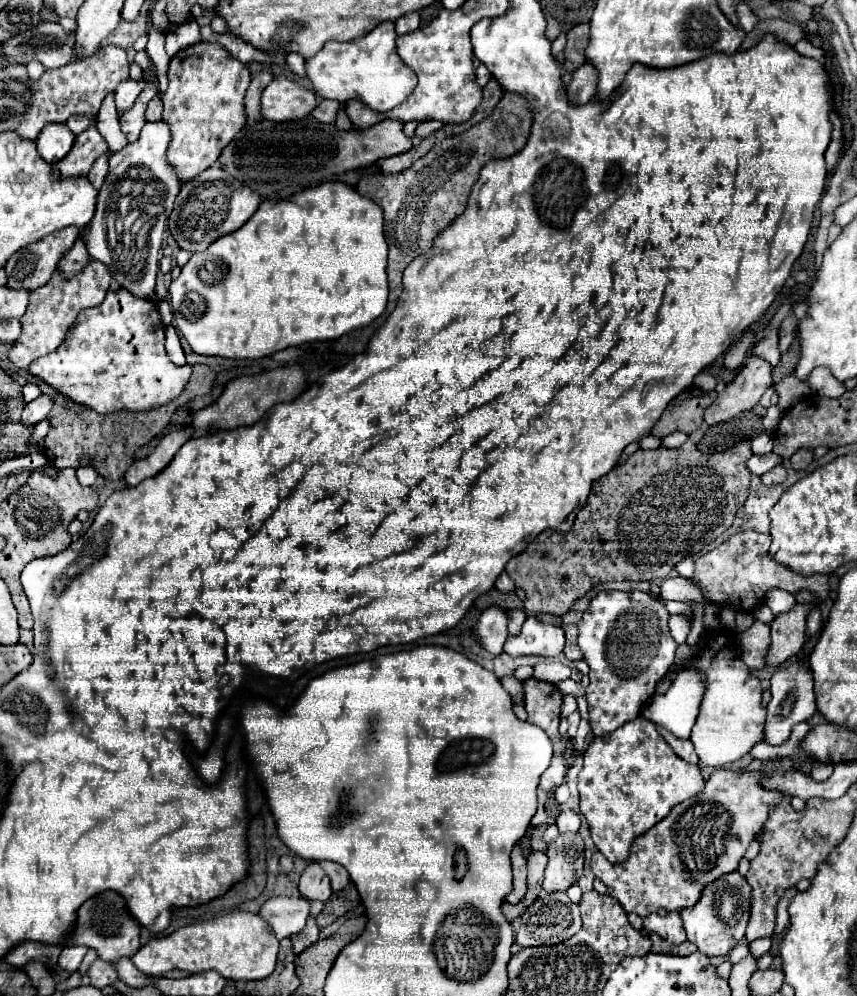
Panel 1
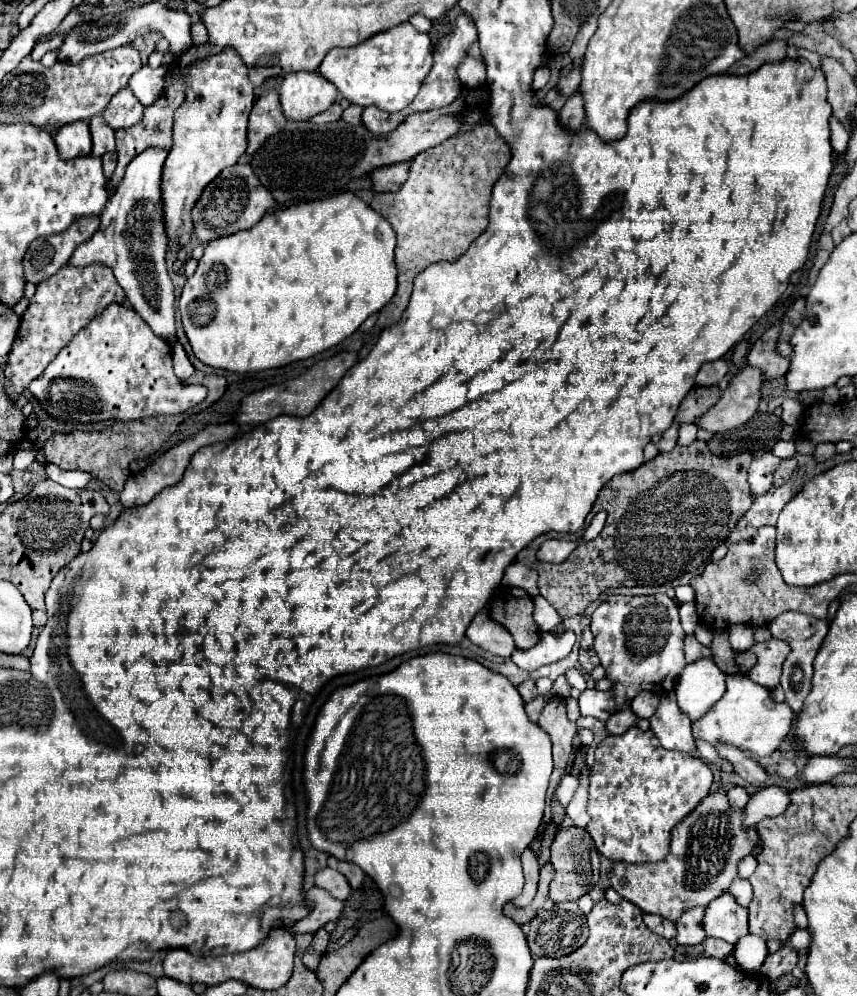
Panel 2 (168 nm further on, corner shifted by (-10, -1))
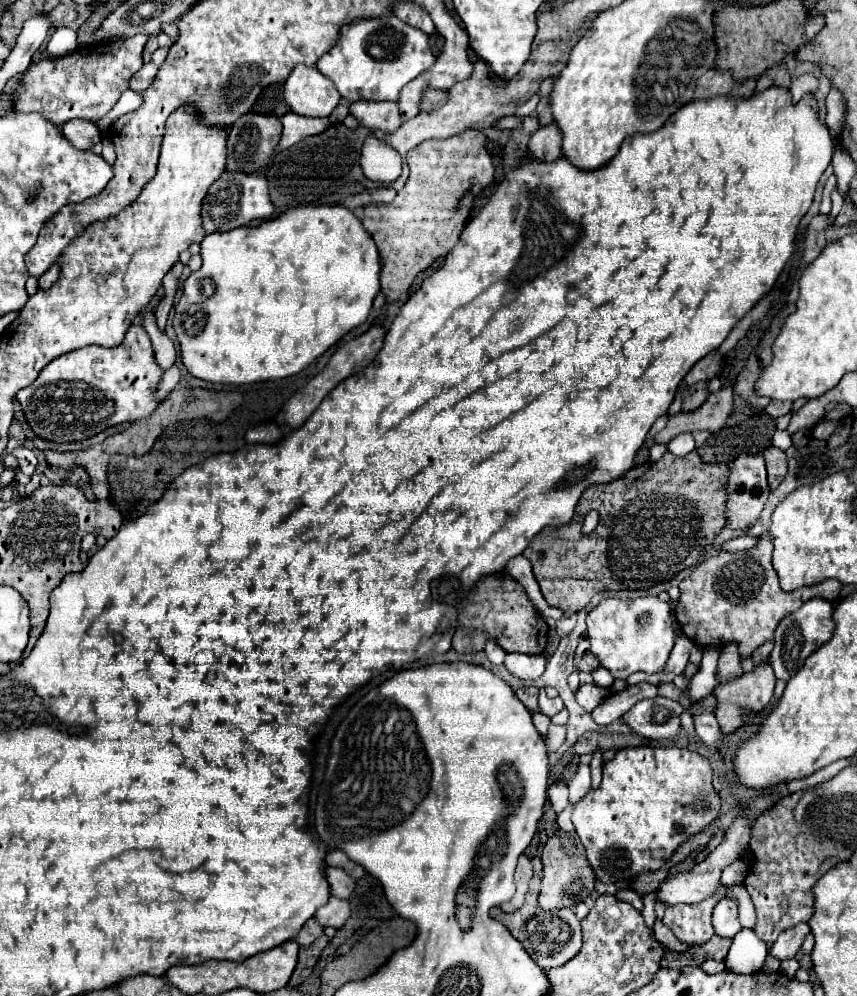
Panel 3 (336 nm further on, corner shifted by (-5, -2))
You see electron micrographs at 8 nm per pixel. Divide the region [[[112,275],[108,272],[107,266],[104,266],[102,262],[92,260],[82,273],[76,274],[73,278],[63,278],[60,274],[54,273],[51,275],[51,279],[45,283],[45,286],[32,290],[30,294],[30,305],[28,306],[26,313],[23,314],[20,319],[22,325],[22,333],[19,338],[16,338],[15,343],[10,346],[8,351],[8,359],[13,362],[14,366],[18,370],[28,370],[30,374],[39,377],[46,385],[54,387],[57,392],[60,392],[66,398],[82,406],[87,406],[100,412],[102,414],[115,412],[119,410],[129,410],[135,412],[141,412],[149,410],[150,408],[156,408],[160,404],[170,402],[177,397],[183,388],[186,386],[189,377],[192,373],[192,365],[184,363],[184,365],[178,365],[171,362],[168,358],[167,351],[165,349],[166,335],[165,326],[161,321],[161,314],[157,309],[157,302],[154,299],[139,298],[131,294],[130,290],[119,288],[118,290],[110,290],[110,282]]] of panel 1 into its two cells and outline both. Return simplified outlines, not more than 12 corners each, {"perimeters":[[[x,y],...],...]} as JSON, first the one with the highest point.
{"perimeters":[[[92,260],[32,290],[8,359],[28,370],[58,348],[112,275]],[[122,287],[28,371],[102,414],[170,402],[192,365]]]}

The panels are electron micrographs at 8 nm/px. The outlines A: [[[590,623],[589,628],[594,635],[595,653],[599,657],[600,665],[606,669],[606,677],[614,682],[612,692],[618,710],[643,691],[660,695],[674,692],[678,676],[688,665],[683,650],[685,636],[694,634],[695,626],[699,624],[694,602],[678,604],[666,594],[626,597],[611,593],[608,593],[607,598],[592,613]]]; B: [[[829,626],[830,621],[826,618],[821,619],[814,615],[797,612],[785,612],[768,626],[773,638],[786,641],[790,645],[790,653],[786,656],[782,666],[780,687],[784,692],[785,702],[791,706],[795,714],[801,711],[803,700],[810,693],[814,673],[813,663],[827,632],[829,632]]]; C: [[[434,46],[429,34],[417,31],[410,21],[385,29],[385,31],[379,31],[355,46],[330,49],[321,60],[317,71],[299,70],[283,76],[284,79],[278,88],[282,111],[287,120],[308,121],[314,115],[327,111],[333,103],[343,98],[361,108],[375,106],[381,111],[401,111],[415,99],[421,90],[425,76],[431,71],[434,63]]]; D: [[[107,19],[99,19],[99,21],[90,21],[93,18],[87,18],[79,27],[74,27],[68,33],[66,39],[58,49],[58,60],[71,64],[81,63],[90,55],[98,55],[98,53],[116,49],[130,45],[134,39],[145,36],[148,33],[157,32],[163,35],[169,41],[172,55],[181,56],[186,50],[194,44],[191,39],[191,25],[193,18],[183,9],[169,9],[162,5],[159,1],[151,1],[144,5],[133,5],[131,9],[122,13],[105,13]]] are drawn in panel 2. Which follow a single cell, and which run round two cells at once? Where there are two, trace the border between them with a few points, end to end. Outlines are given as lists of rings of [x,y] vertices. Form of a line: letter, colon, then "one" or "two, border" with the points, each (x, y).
A: two, border (678, 604), (679, 621), (685, 634)
B: one
C: two, border (317, 70), (337, 89), (339, 98)
D: one

